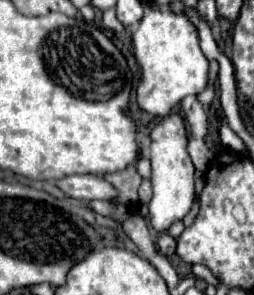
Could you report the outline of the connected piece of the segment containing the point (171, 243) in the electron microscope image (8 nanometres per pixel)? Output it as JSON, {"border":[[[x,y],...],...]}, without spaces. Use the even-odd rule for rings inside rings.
{"border":[[[162,234],[158,238],[158,248],[162,250],[164,256],[172,256],[176,252],[176,240],[170,234]]]}

